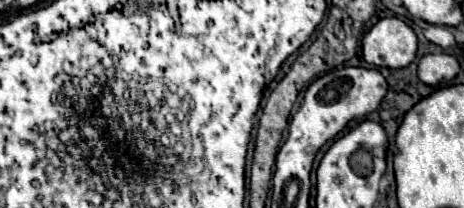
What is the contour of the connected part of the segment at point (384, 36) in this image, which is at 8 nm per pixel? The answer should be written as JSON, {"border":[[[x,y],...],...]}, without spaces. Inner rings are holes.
{"border":[[[396,17],[380,19],[362,39],[364,61],[376,67],[402,69],[416,57],[416,33]]]}

